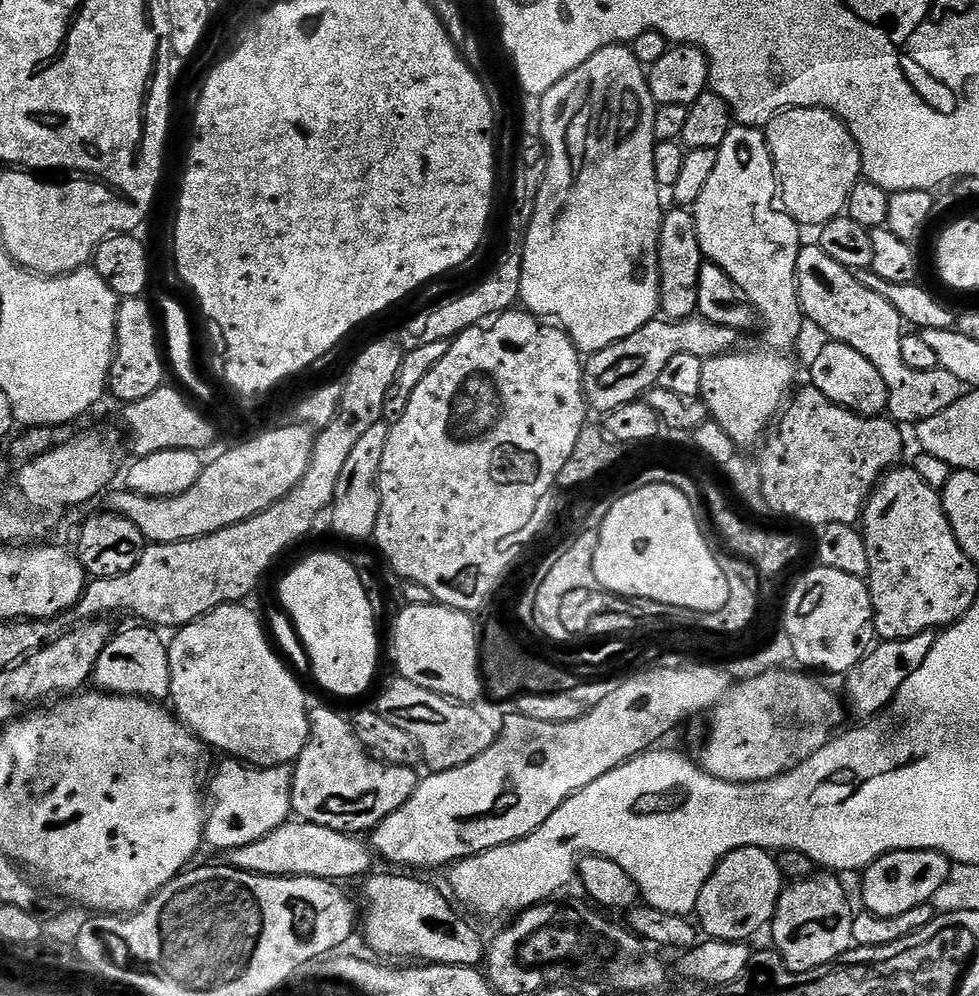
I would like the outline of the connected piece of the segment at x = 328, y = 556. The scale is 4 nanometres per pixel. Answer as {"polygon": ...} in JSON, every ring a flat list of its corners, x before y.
{"polygon":[[316,552,285,574,280,584,280,604,304,643,310,672,316,675,317,682,336,696,362,695,371,686,380,664,380,636,376,633,374,600,362,586,360,568,336,552]]}

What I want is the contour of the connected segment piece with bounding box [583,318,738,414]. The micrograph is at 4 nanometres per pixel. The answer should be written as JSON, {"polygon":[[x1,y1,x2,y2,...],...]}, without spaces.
{"polygon":[[657,318,642,330,630,334,630,338,587,357,583,365,584,399,591,411,594,409,600,412,599,414,607,414,623,404,637,403,659,381,660,372,678,354,711,358,725,355,737,347,738,333,729,328,715,328,699,319,684,320,680,323,662,320]]}

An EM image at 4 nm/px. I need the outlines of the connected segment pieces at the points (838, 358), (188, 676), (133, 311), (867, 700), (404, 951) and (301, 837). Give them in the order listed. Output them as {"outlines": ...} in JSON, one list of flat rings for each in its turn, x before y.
{"outlines":[[[839,342,828,345,816,356,812,364,811,387,821,392,830,402,857,412,859,416,880,418,888,411,888,392,882,374,859,347]],[[223,604,173,635,176,637,168,644,172,679,170,708,209,749,217,748,257,768,288,766,299,758,312,735,312,724,308,720,310,703,303,686,296,681,297,673,278,655,265,625,263,628,259,618,244,607,248,606]],[[129,296,120,300,120,308,116,312,116,352,112,356,112,369,108,375,108,392,124,400,125,405,150,398,154,390,166,384,166,356,162,351,162,336,158,331,158,320,152,317,152,308,146,301,139,296]],[[935,631,923,632,914,638,905,640,885,640,877,643,872,651,860,661,859,665,847,673,848,680,848,700,846,704,849,709,852,708,864,718,876,718,881,715,880,711,888,703,895,701,899,697,902,686,922,662,926,662,926,656,930,650,934,650,938,639]],[[412,874,376,875,363,881,368,913,362,916,362,932,364,928,364,940,380,955,377,957,409,956,412,962,457,964,463,968,479,965,485,959,486,940,484,944,483,938,448,905,447,895,415,880]],[[289,822,258,838,258,842,250,842,250,846,233,848,226,860,231,867,259,876,309,876,345,882,367,877,373,871,374,853,371,843,359,835,307,822]]]}

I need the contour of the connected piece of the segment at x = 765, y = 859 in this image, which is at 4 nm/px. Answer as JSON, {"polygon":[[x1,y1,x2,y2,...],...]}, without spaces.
{"polygon":[[739,848,731,852,705,882,696,903,695,915,700,916,698,924,703,935,714,940,751,941,755,932,763,928,765,931,771,925,776,903,785,887,786,880,781,876,777,857,771,851]]}

